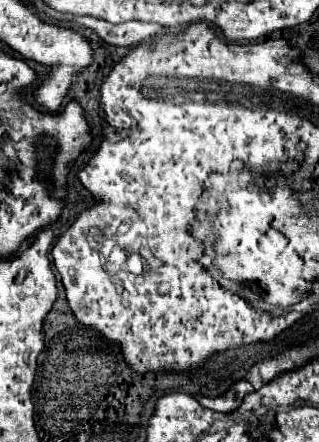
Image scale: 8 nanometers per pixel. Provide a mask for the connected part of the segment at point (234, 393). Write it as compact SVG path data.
M238 381L238 383L230 389L228 395L218 397L218 399L198 397L198 401L200 401L200 405L204 405L204 407L208 407L208 409L214 409L214 411L220 411L220 413L232 413L232 411L236 411L236 409L242 405L244 397L246 397L248 393L252 393L252 391L254 391L254 387L252 387L248 381Z

